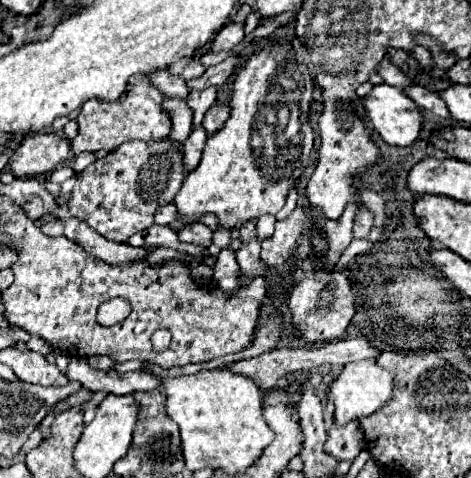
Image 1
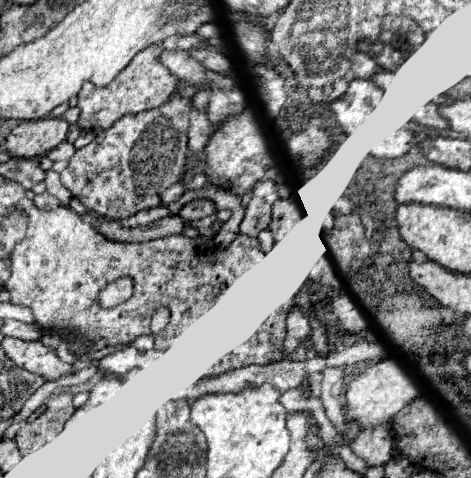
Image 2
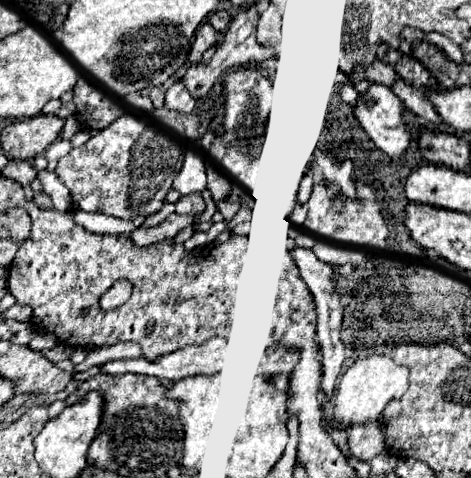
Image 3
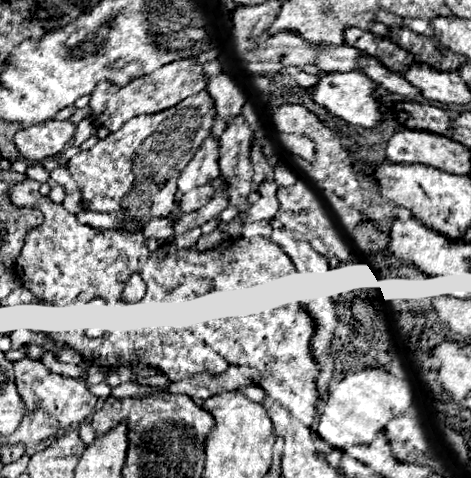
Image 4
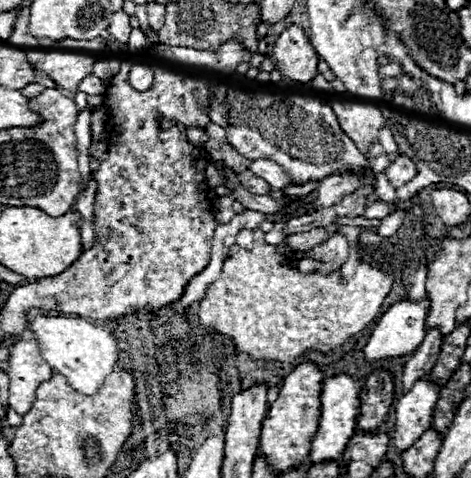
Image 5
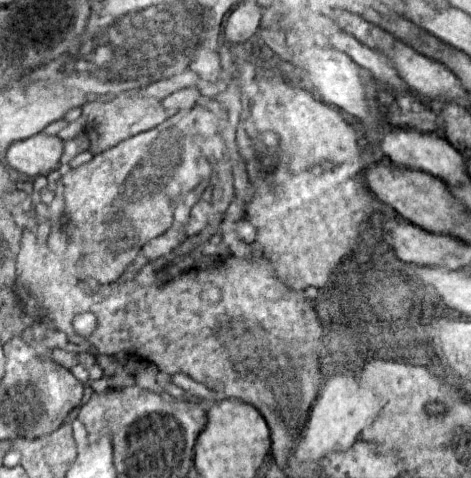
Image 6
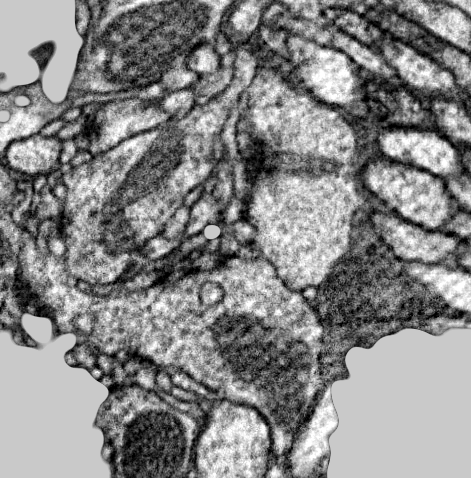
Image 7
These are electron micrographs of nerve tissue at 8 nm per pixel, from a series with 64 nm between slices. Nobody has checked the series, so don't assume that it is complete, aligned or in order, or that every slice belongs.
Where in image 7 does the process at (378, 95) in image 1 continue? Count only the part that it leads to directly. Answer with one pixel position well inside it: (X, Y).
(326, 72)

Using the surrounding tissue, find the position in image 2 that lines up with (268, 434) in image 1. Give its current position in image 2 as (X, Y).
(290, 434)

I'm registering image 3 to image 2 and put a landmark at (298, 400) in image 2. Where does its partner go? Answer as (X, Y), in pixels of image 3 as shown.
(297, 387)

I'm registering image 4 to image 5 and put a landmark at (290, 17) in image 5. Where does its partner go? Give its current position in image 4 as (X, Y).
(5, 140)

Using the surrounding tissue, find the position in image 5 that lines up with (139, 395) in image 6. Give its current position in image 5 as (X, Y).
(73, 147)

